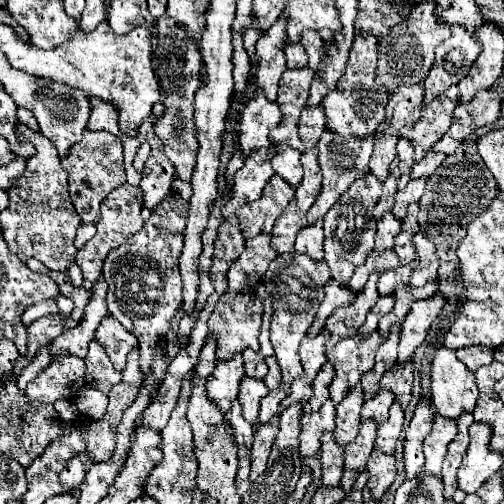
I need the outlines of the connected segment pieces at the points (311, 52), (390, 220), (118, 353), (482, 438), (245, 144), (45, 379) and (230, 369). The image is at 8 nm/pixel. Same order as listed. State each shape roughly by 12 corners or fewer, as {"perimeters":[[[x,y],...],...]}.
{"perimeters":[[[304,32],[300,44],[308,54],[308,68],[316,72],[324,40],[318,32]],[[386,212],[378,220],[376,250],[390,250],[400,222]],[[110,316],[96,340],[118,372],[138,340]],[[470,426],[470,444],[458,468],[458,488],[474,494],[502,466],[488,450],[492,430]],[[262,92],[240,116],[240,150],[248,158],[270,144],[280,108]],[[60,356],[26,386],[26,398],[74,400],[84,386],[82,358]],[[234,356],[208,378],[206,392],[216,408],[230,412],[244,378],[242,356]]]}

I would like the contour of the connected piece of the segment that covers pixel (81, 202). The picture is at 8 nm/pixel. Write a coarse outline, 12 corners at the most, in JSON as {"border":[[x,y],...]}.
{"border":[[104,130],[84,132],[62,158],[82,222],[126,182],[122,154],[104,154]]}

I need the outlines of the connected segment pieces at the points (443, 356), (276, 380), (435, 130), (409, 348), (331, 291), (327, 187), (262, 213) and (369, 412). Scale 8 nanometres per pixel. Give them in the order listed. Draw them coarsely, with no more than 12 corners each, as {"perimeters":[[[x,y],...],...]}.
{"perimeters":[[[456,350],[432,360],[432,404],[446,418],[474,410],[478,388]],[[274,356],[266,358],[264,384],[270,390],[280,386],[280,368]],[[458,88],[436,96],[422,108],[412,128],[400,136],[414,146],[420,162],[452,124]],[[440,294],[412,304],[402,322],[398,364],[424,342],[446,300]],[[328,280],[320,314],[326,318],[336,308],[356,298],[348,288]],[[374,136],[318,142],[322,190],[308,224],[322,218],[350,184],[370,174]],[[274,174],[260,200],[236,210],[250,240],[270,234],[294,188]],[[380,392],[362,404],[360,420],[376,426],[388,420],[394,402],[392,392]]]}

